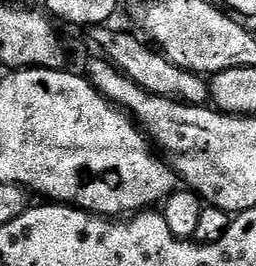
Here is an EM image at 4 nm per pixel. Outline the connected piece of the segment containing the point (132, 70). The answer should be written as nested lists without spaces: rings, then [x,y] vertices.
[[[103,25],[89,32],[93,54],[111,63],[116,70],[123,71],[132,82],[140,85],[140,89],[165,99],[177,99],[180,103],[190,103],[193,107],[203,106],[210,99],[210,85],[203,76],[188,69],[180,69],[180,65],[168,61],[168,57],[151,46],[149,42],[141,43],[136,36],[129,35],[126,31],[109,31],[110,29],[109,26]]]

